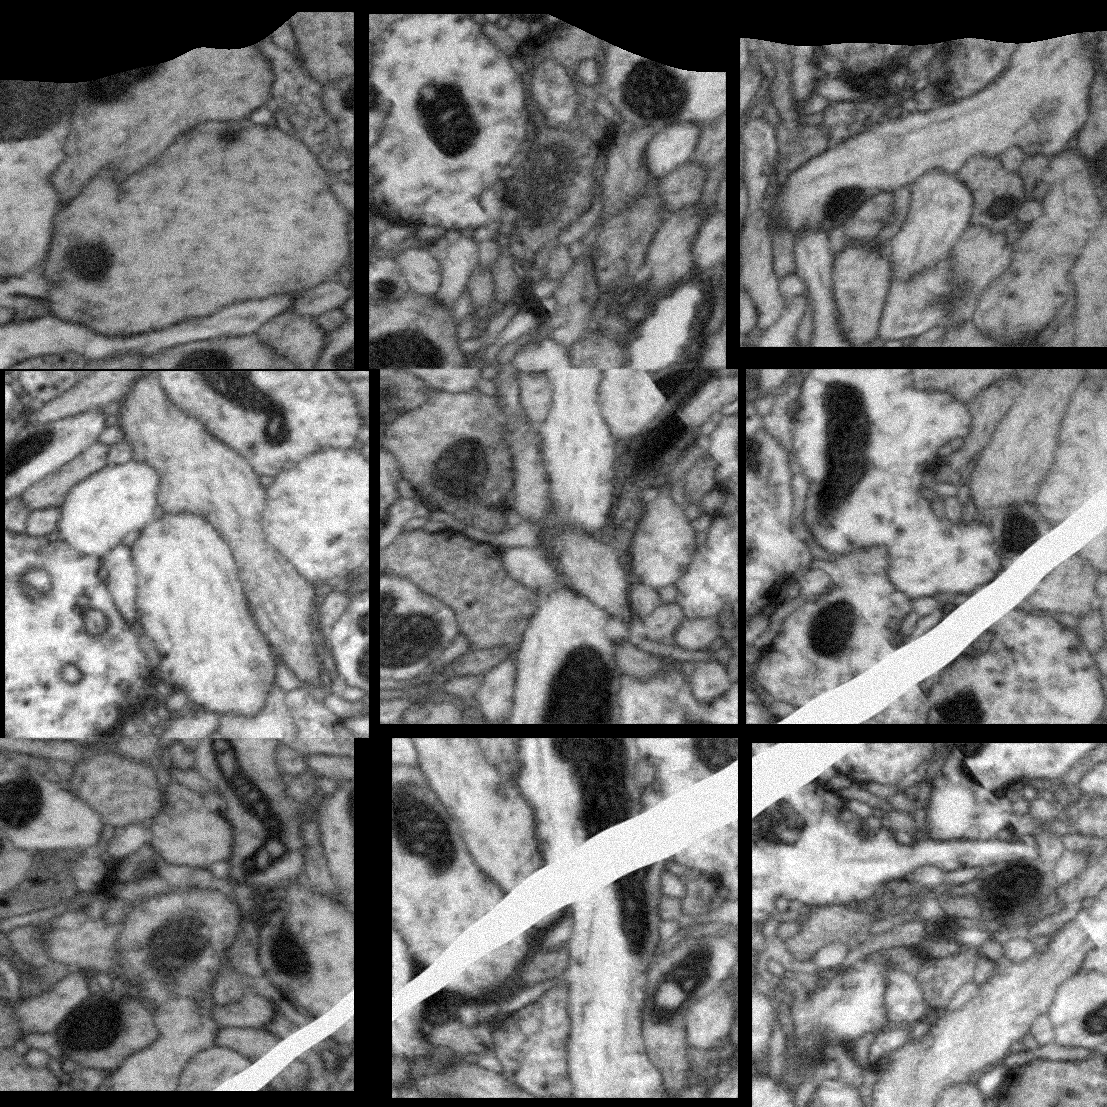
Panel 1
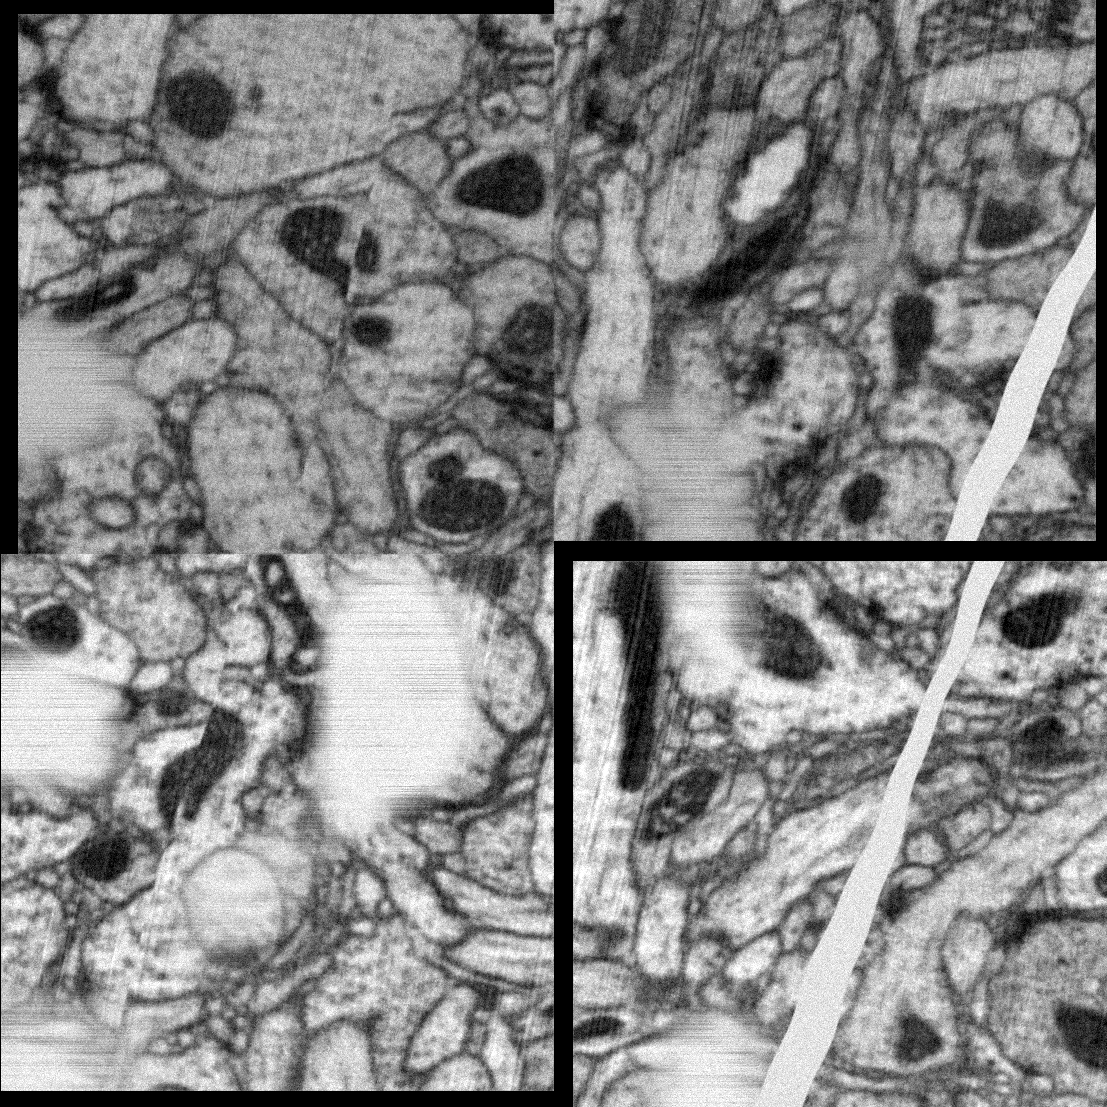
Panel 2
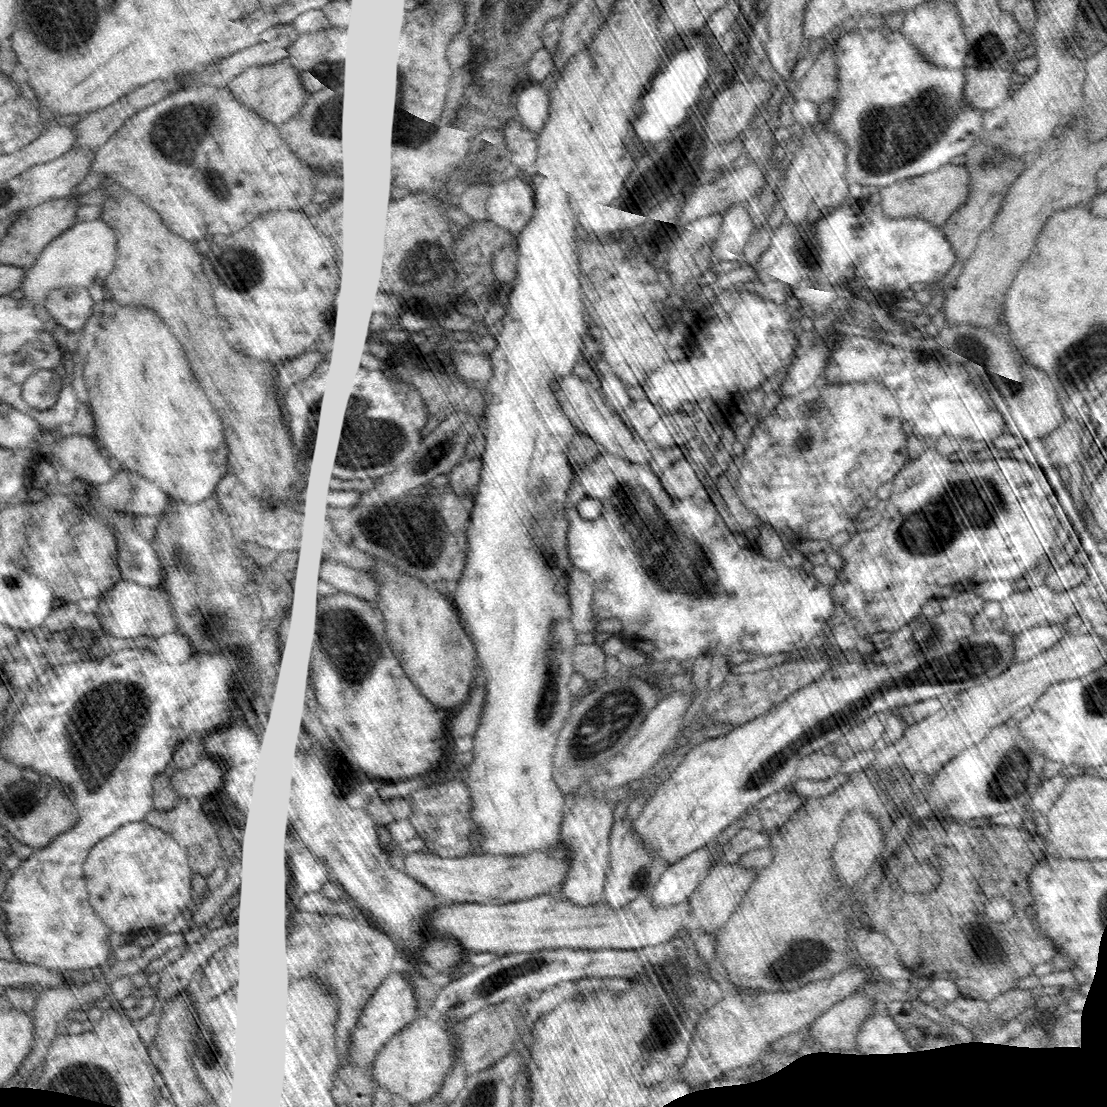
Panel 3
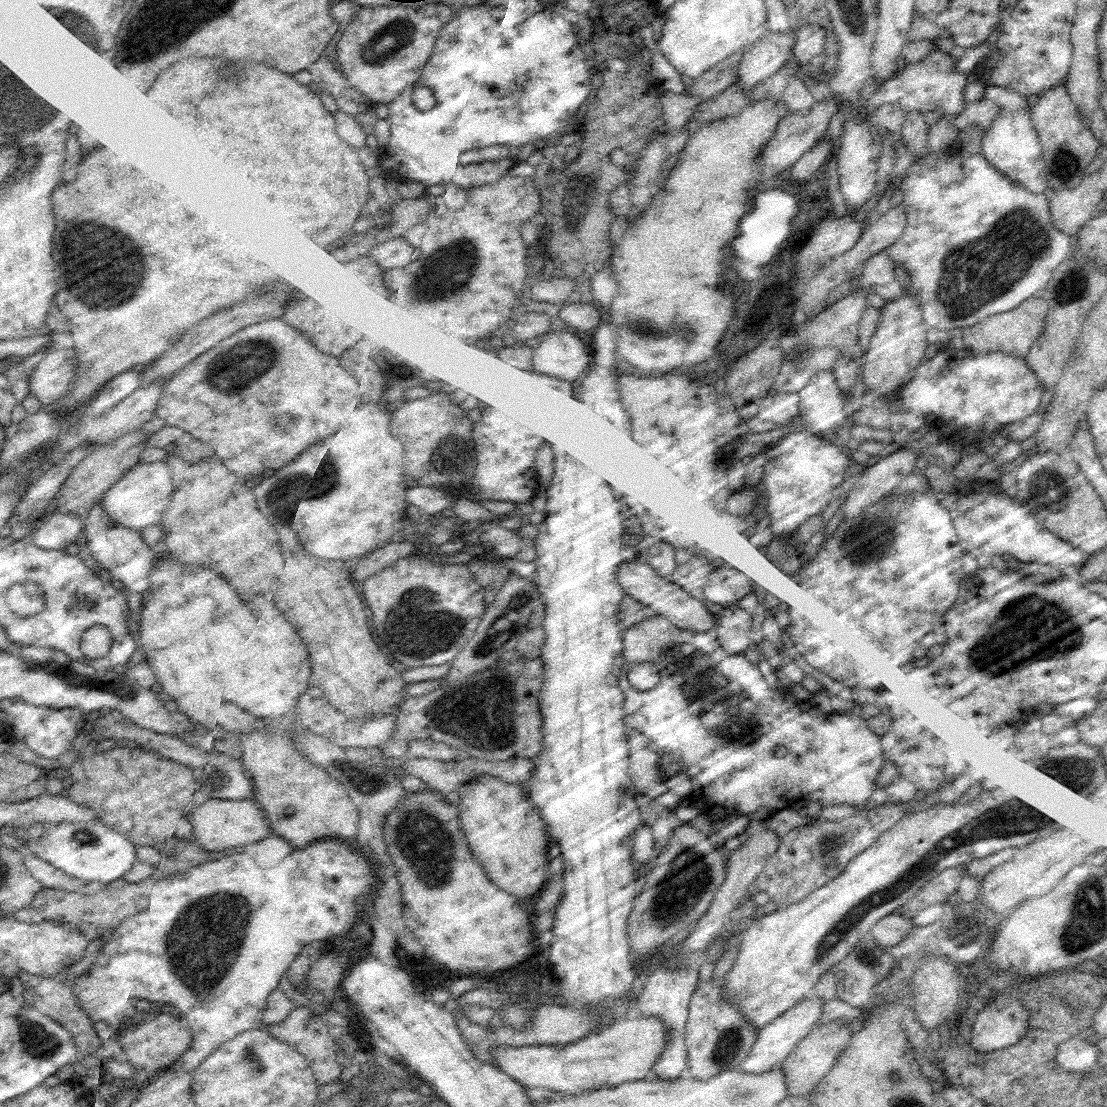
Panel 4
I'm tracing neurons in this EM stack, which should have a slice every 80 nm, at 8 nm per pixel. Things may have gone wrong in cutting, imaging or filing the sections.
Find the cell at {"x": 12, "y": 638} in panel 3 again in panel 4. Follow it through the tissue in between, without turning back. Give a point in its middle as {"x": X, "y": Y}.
{"x": 51, "y": 877}

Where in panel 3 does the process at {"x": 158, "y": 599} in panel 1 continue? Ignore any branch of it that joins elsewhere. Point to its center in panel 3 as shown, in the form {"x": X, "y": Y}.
{"x": 150, "y": 411}

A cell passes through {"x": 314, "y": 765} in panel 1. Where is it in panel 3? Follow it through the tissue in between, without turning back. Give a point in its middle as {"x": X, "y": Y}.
{"x": 360, "y": 584}

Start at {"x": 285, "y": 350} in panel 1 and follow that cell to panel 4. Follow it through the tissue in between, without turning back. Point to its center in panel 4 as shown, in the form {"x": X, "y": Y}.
{"x": 334, "y": 322}

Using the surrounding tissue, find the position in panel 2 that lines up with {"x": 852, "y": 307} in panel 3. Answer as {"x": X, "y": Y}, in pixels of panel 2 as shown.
{"x": 917, "y": 362}

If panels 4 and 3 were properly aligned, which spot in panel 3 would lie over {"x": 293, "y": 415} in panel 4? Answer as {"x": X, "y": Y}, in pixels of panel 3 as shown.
{"x": 237, "y": 179}

